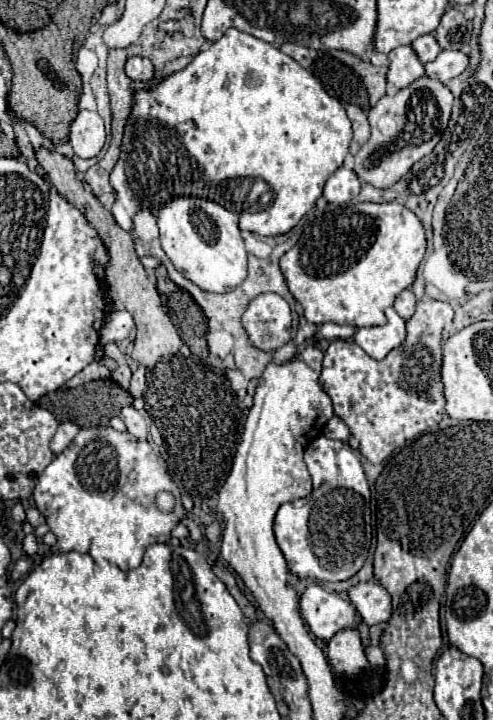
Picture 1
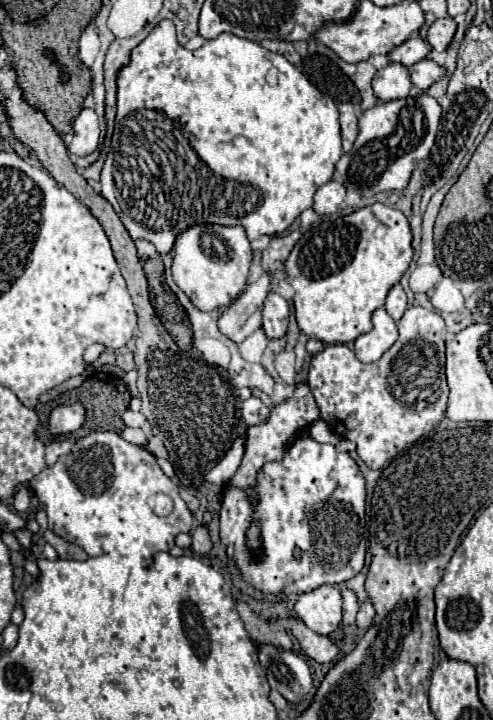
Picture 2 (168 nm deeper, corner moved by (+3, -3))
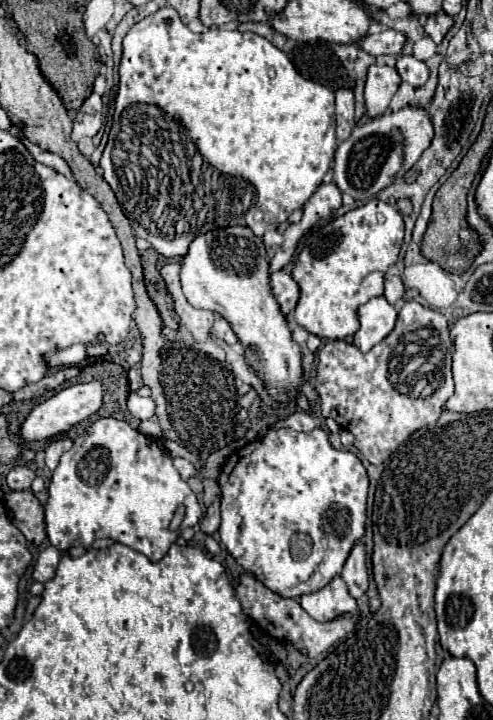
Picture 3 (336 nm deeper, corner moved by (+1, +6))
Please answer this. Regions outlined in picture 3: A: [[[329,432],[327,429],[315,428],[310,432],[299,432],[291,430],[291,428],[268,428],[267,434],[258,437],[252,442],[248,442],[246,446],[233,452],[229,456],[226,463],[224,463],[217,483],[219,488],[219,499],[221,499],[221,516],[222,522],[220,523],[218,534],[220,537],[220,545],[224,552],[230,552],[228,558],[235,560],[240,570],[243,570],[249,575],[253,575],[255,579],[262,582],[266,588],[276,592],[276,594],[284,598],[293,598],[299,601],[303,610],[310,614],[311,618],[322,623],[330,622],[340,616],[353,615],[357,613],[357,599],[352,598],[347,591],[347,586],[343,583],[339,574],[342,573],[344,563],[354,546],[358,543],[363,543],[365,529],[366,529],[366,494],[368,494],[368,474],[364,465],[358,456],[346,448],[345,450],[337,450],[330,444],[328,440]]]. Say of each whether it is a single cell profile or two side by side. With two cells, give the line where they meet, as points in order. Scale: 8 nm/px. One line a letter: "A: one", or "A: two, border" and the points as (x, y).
A: two, border (338, 576), (336, 575), (315, 591), (303, 593), (298, 599)

